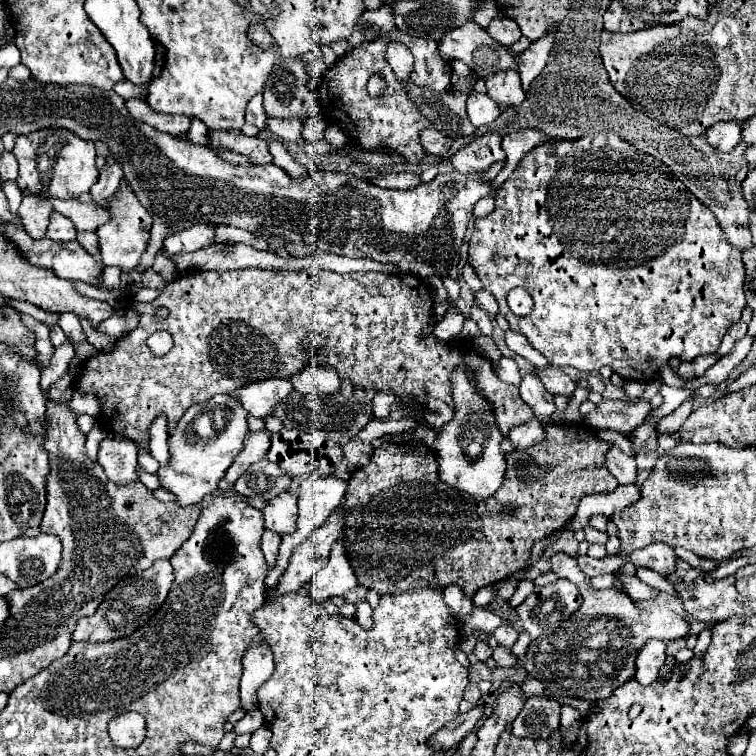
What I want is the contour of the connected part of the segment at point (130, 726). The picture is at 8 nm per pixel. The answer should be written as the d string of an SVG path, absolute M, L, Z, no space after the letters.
M125 713L109 723L109 737L119 747L139 747L145 737L145 719L139 713Z

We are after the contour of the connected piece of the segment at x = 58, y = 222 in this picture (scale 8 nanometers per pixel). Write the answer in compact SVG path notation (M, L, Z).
M53 211L51 223L49 223L49 229L47 229L47 237L55 239L55 241L75 241L75 235L77 235L77 229L75 229L73 221L67 219L65 215Z

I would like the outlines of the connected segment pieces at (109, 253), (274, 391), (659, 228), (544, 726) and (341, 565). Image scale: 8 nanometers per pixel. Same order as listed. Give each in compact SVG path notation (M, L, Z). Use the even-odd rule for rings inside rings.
M121 181L119 189L115 191L111 205L107 207L111 219L99 227L99 249L105 265L119 265L121 271L133 271L139 265L141 255L147 251L149 245L149 231L151 231L151 215L143 205L139 205L139 199L135 193L131 193L131 187L127 181Z
M267 379L257 383L247 383L231 393L231 397L239 399L241 405L253 415L253 417L269 417L273 415L275 407L287 399L287 395L293 391L291 381L287 379Z
M593 133L579 137L575 141L547 141L531 149L517 163L511 177L495 193L495 211L489 213L487 217L475 219L475 227L469 241L469 263L473 265L485 289L493 293L493 297L497 299L499 311L509 321L511 329L525 335L527 341L539 353L543 353L551 365L573 365L581 371L599 371L603 365L611 365L613 371L623 379L653 381L657 377L655 373L675 355L681 359L695 359L697 355L715 353L729 327L741 321L741 311L747 307L743 289L745 265L741 261L741 253L725 239L713 213L697 197L693 197L693 193L681 181L675 181L671 177L675 175L669 171L667 165L635 149L617 133ZM662 217L665 217L665 220L671 219L669 227L665 227L666 223L661 221ZM515 287L523 287L525 291L529 291L529 295L535 301L533 311L525 317L517 317L509 311L507 293Z
M531 695L519 717L511 723L511 731L517 737L531 737L531 739L547 739L559 727L559 713L561 705L553 697Z
M339 539L329 555L329 561L309 583L309 597L313 603L327 603L331 597L347 595L357 587L357 579L347 561L343 541Z

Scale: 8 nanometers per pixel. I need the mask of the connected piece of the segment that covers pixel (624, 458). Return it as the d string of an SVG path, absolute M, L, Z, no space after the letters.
M611 447L605 453L605 465L609 469L609 473L623 485L627 483L635 483L635 475L637 475L637 467L635 467L635 457L625 455L623 451L619 451L617 447Z

